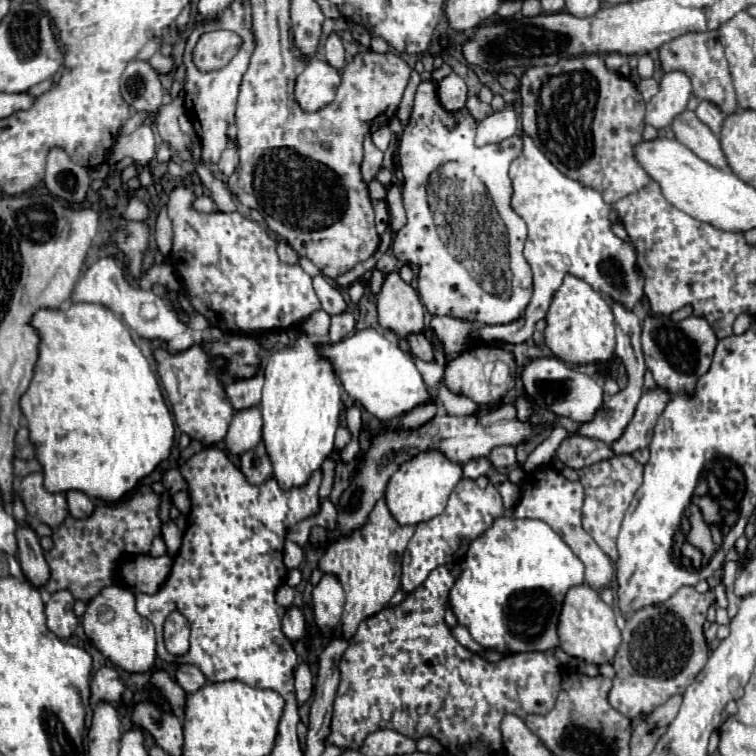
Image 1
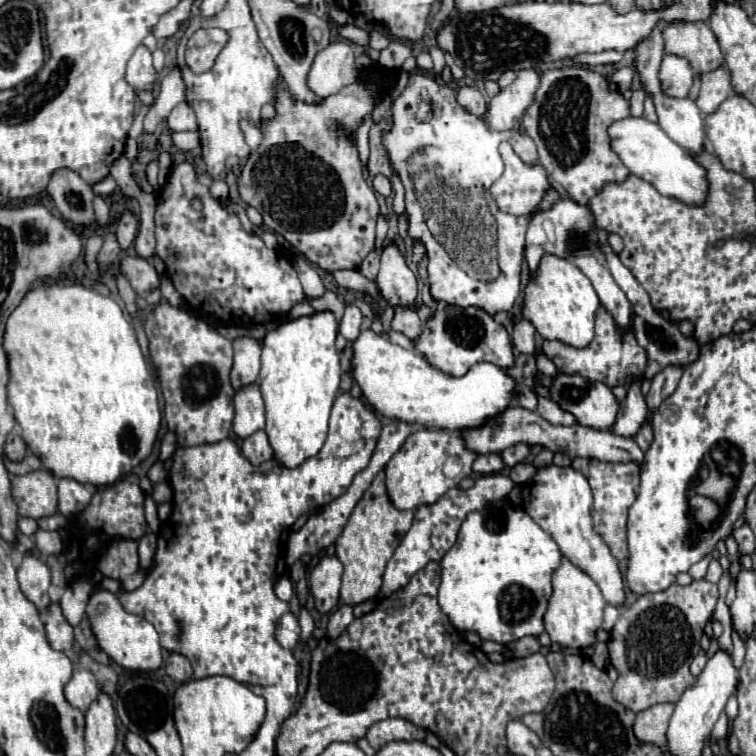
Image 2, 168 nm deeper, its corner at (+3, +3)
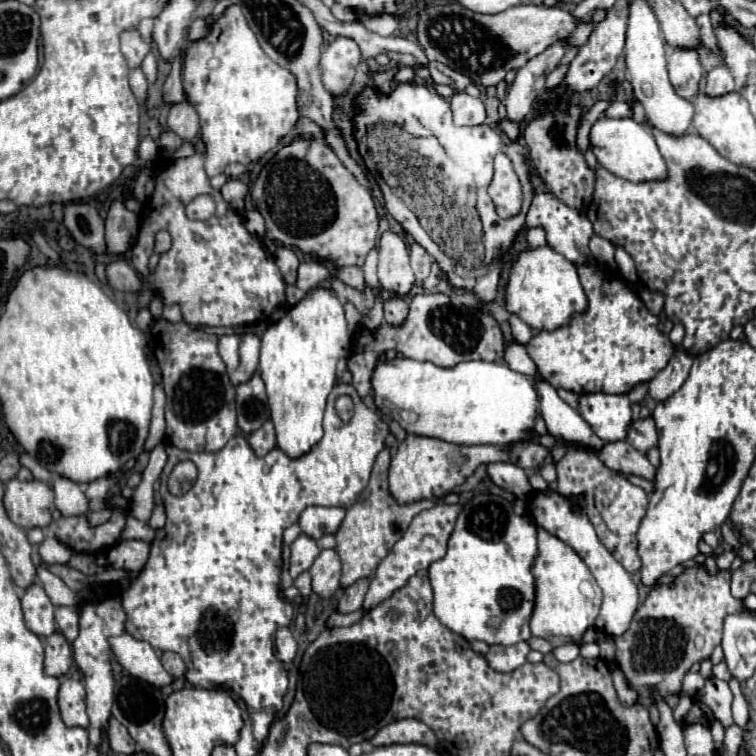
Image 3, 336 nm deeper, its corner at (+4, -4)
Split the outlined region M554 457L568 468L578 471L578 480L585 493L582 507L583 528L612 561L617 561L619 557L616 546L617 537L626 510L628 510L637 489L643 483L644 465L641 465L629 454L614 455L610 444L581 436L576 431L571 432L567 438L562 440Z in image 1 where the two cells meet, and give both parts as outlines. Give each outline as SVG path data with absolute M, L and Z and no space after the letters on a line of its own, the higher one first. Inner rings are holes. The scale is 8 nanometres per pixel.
M573 431L559 444L554 457L568 468L579 471L580 468L608 460L613 455L610 444L581 436L581 434Z
M619 454L613 455L608 460L580 468L578 476L585 493L582 507L583 528L597 542L601 550L615 562L619 557L616 546L617 537L626 510L628 510L637 489L643 483L644 465L641 465L629 454Z

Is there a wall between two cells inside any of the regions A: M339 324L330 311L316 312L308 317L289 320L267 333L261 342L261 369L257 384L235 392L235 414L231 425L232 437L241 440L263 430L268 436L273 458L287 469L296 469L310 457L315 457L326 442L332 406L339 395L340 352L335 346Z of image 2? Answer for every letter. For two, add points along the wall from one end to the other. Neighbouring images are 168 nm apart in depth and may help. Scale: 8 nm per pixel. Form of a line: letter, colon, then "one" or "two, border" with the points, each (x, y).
A: two, border (257, 383), (264, 406), (263, 430)

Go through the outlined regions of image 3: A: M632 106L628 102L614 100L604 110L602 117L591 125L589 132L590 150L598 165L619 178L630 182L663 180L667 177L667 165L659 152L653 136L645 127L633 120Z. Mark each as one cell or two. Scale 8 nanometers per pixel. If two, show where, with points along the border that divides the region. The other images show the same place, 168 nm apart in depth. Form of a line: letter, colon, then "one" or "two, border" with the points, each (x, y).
A: two, border (603, 115), (615, 118), (631, 117)

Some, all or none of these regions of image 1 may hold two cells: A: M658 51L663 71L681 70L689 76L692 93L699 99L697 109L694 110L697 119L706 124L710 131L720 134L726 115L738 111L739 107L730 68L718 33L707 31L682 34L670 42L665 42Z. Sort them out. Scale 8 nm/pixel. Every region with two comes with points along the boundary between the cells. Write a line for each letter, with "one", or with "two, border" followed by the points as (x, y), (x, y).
A: two, border (699, 101), (702, 99), (712, 101), (726, 114)

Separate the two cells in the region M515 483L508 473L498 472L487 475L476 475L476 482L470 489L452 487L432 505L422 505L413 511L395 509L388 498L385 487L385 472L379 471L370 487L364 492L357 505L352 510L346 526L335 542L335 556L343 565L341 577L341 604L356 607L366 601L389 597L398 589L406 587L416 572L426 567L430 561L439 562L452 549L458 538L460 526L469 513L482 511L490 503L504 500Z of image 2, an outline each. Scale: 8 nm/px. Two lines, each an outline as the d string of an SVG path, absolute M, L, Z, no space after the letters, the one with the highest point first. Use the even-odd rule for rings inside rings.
M379 471L352 510L342 534L335 542L335 556L343 565L341 604L356 607L366 601L378 601L386 564L412 526L413 515L413 511L395 509L387 495L385 472Z
M498 472L487 475L476 475L476 482L470 489L452 487L432 505L422 505L415 509L412 526L400 540L398 547L386 564L383 583L378 599L389 597L398 589L406 587L416 572L426 567L430 561L439 562L452 549L458 538L460 526L469 513L482 511L490 503L504 500L515 483L508 473Z

